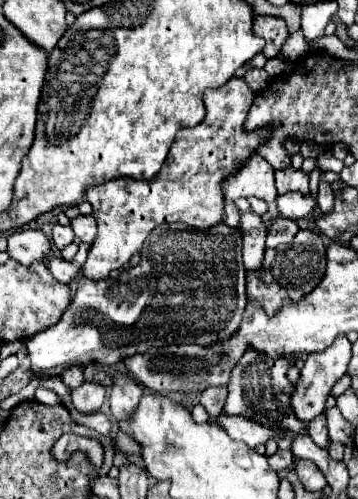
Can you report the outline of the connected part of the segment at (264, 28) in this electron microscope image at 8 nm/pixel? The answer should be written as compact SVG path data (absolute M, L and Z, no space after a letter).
M255 16L255 24L253 24L253 32L261 38L265 38L265 48L263 48L263 54L267 58L273 58L279 54L281 46L285 44L287 36L289 36L289 30L287 30L287 24L283 18L279 16Z

